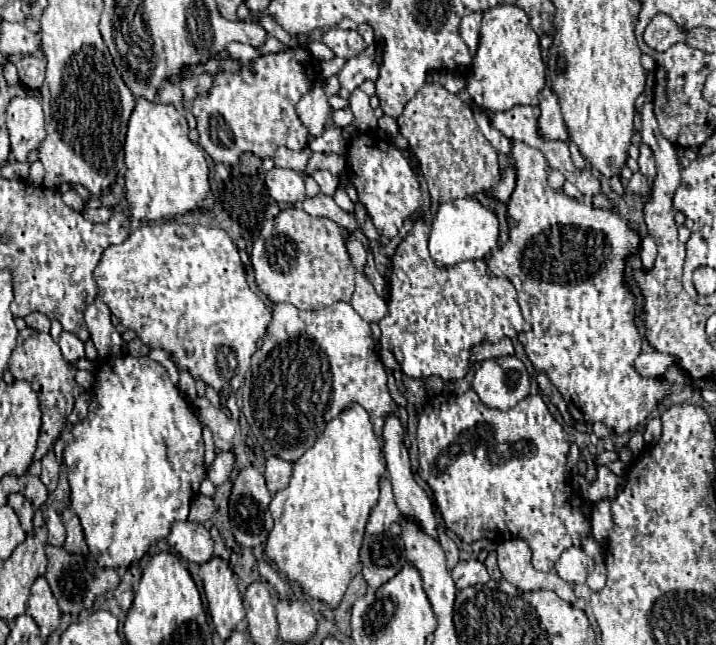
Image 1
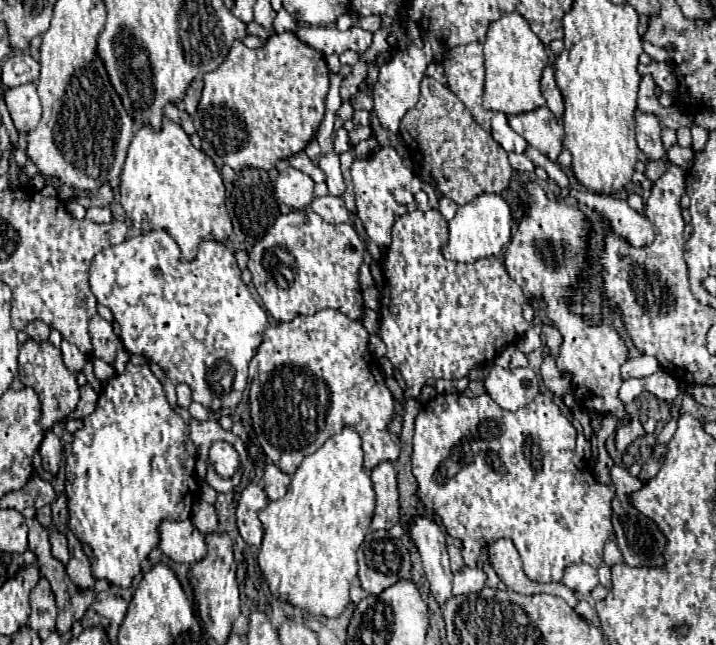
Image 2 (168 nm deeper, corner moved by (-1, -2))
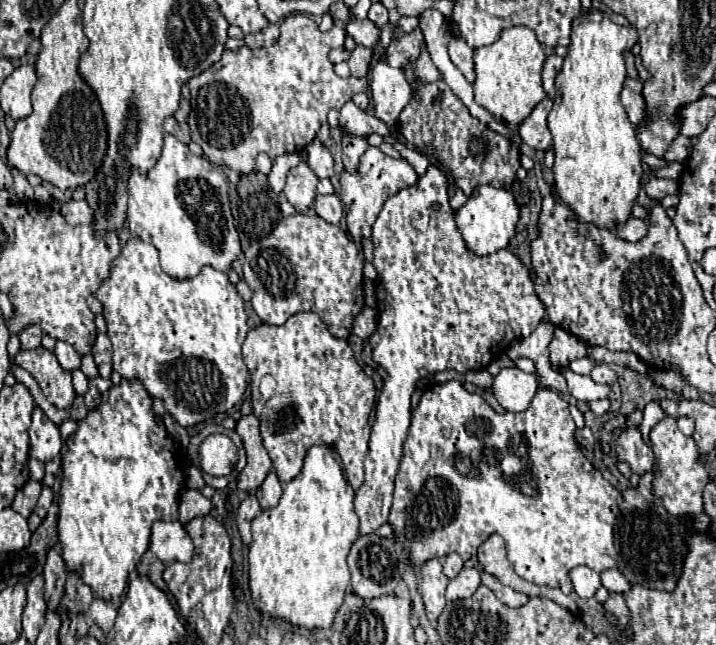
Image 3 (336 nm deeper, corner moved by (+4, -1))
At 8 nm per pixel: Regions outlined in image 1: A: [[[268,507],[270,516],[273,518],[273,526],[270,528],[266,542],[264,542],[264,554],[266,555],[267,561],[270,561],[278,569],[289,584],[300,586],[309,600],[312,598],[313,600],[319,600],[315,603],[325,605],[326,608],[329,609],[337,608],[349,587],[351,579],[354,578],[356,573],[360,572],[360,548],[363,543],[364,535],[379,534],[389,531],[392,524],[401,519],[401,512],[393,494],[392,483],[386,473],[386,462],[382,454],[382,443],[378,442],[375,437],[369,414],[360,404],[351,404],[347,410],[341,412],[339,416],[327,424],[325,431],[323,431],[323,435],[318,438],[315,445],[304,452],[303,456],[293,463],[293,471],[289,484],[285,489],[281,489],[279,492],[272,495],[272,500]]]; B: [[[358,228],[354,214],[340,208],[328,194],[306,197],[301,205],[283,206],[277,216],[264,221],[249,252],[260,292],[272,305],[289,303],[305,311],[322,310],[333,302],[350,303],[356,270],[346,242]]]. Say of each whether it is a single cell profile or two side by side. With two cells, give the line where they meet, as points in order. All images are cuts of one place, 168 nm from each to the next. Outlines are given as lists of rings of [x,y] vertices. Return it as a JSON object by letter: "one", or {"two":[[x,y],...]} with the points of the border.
{"A":{"two":[[386,474],[383,474],[378,479],[379,495],[367,518],[365,525],[366,533]]},"B":{"two":[[299,205],[311,215],[328,217],[340,223],[350,233]]}}

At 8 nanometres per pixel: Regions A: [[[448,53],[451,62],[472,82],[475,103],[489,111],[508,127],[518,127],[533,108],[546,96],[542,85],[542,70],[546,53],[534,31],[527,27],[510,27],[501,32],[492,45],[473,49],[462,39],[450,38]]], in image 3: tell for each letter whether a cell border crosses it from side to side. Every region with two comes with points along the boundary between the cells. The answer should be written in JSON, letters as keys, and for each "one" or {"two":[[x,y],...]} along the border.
{"A":{"two":[[474,49],[472,54],[475,73],[473,82]]}}

